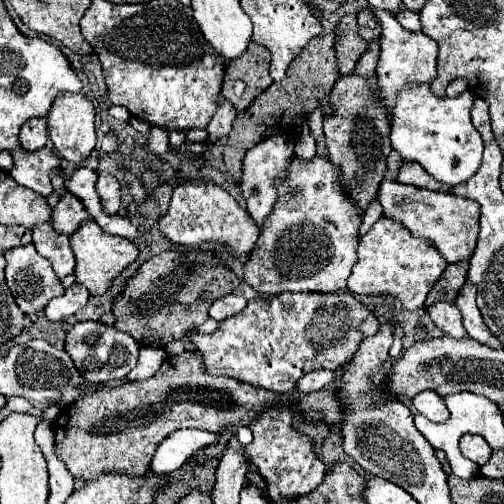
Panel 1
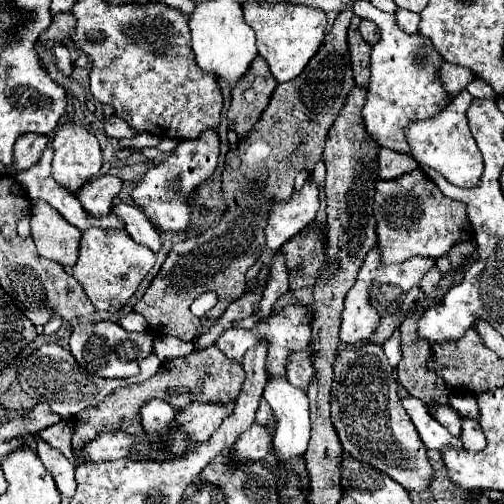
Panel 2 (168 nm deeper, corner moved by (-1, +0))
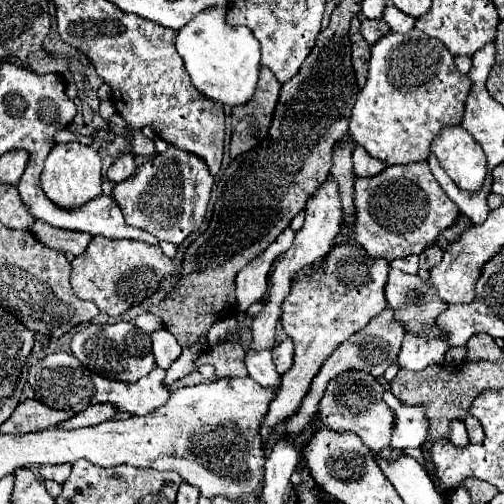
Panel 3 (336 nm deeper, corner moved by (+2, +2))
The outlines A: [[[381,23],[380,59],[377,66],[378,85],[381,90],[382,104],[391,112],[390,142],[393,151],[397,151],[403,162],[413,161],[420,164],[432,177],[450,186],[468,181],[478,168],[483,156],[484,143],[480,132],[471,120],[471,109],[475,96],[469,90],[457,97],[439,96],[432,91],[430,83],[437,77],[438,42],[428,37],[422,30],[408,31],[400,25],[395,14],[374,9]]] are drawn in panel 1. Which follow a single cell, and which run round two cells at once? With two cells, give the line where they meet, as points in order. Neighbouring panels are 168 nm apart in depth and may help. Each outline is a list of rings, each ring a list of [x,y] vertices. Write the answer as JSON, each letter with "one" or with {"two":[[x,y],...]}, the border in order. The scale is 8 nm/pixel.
{"A":{"two":[[429,83],[418,80],[408,81],[396,93],[391,111]]}}

